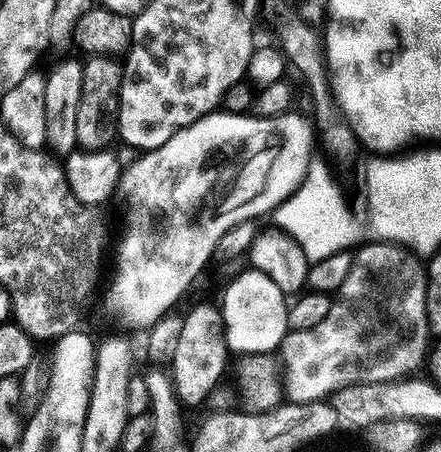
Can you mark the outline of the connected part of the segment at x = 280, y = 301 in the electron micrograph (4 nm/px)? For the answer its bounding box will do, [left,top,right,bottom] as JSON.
[219,267,290,354]

